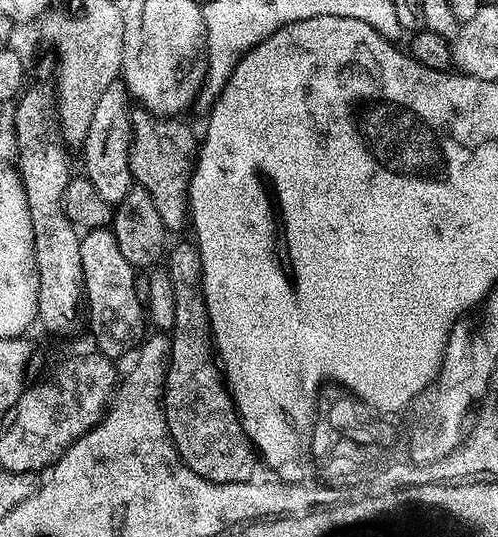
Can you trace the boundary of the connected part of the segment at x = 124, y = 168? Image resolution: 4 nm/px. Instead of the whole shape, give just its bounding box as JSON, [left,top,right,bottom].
[83,77,135,204]

